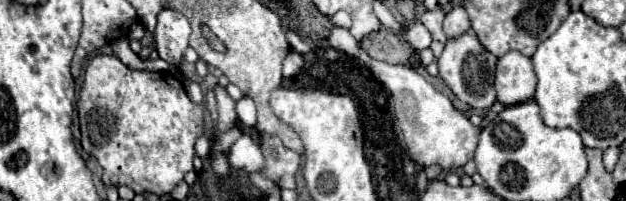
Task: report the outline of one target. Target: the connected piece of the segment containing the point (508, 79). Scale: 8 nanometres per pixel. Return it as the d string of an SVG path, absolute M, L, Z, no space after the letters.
M509 51L497 61L495 91L503 105L517 105L533 99L537 77L529 57Z

